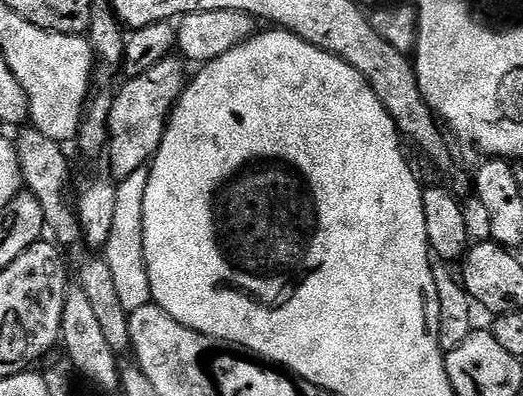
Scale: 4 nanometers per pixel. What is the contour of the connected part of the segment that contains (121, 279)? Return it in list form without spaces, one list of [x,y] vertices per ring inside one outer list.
[[[141,167],[136,169],[136,173],[132,173],[117,184],[116,213],[112,220],[112,233],[109,234],[104,248],[104,258],[108,269],[112,271],[112,282],[116,285],[120,305],[124,305],[124,309],[128,313],[136,309],[144,309],[144,305],[152,302],[148,269],[144,261],[144,235],[142,232],[144,189],[148,189],[149,176],[149,170]]]

